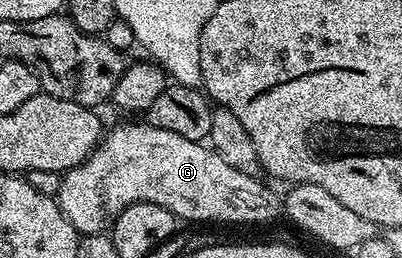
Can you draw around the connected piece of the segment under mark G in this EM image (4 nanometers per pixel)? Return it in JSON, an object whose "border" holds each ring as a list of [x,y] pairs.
{"border":[[[139,121],[108,130],[88,159],[62,176],[55,199],[65,218],[82,236],[110,230],[115,219],[137,202],[155,202],[183,221],[241,225],[280,216],[280,192],[268,190],[262,183],[260,178],[228,166],[210,146]]]}

